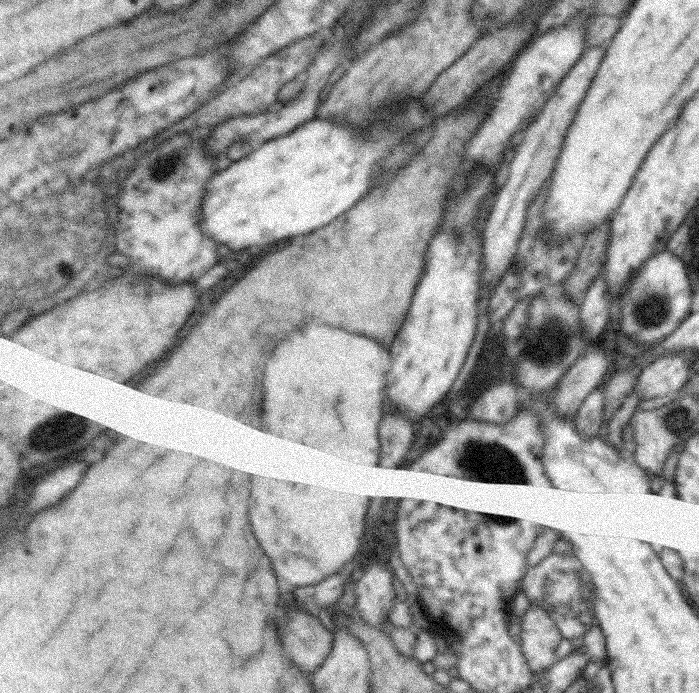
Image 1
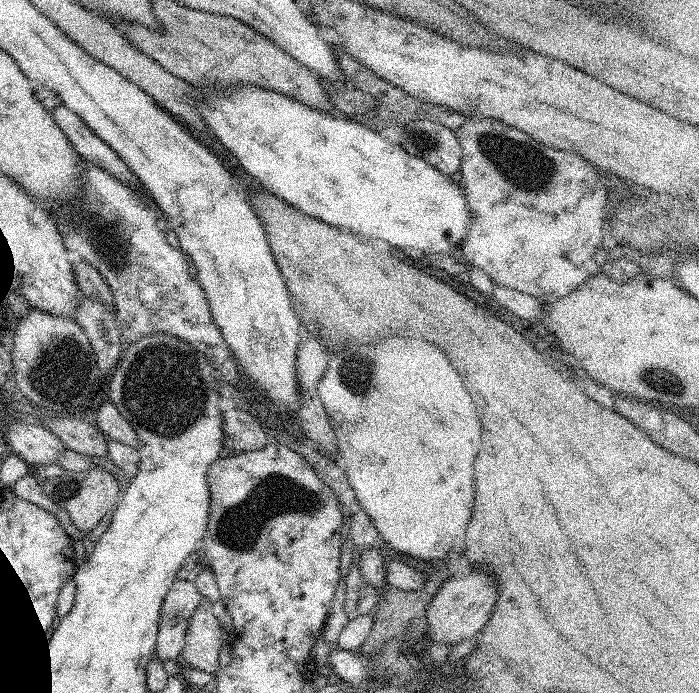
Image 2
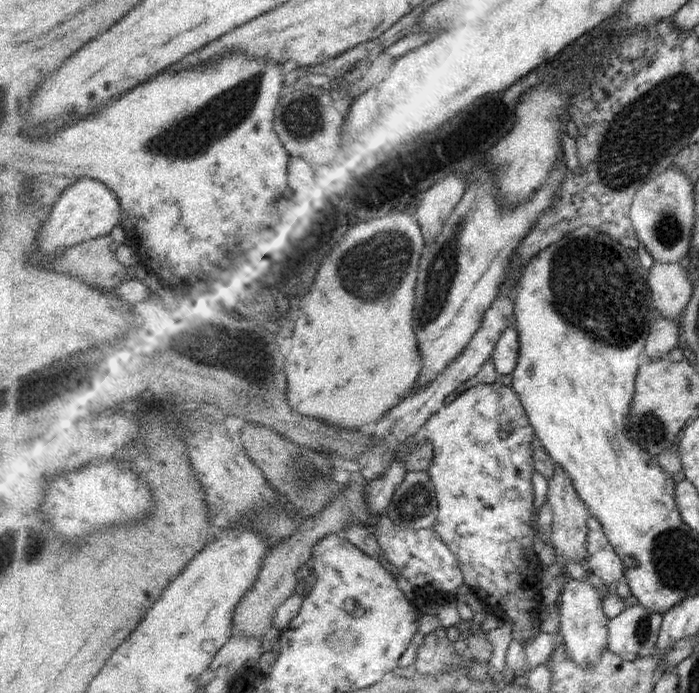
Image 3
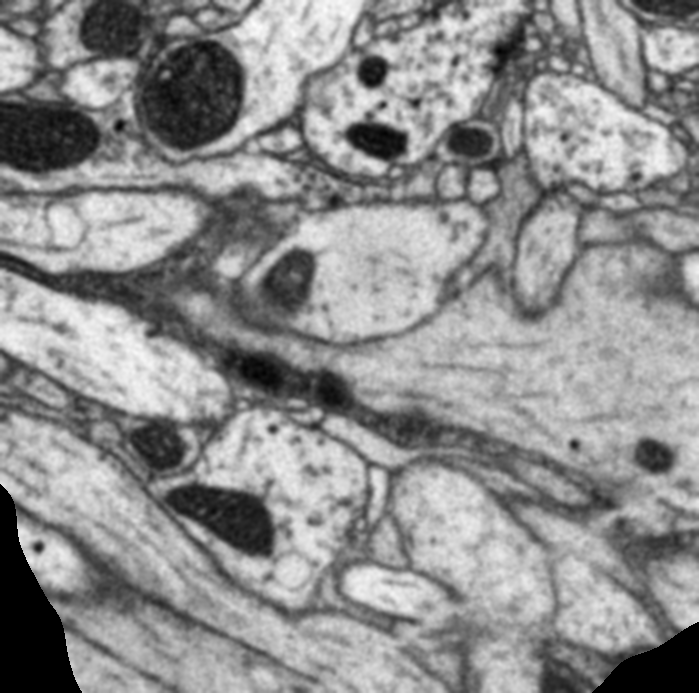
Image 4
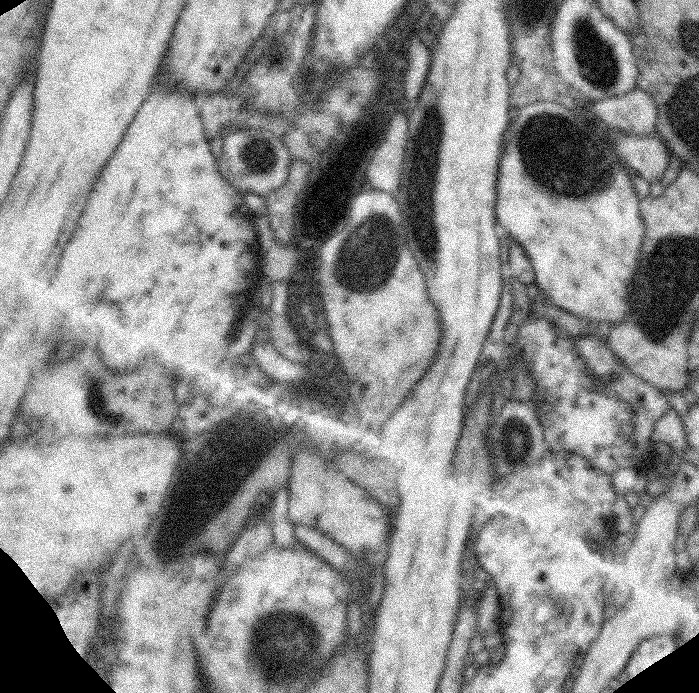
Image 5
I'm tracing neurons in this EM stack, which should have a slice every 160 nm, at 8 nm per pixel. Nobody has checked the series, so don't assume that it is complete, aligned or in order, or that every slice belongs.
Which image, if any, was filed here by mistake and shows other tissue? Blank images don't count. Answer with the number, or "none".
none

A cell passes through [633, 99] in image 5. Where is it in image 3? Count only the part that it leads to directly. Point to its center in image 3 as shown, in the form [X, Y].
[671, 287]

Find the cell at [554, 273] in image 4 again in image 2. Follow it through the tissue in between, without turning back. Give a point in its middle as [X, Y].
[459, 610]

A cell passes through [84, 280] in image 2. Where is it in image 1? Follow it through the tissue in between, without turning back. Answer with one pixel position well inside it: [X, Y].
[593, 254]

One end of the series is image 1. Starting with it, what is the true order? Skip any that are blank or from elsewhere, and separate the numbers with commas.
1, 2, 4, 3, 5

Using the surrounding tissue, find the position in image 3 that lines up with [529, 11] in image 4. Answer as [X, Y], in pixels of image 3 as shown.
[500, 636]

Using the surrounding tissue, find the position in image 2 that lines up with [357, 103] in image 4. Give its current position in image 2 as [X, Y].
[268, 509]

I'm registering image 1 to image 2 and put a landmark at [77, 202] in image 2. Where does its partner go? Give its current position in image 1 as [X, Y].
[607, 132]

